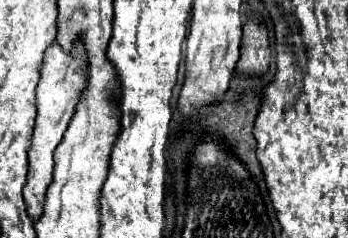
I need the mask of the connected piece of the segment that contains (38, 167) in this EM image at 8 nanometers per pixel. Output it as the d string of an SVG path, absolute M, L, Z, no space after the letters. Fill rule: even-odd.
M53 43L45 53L45 63L41 69L41 81L37 85L37 121L35 121L33 143L29 149L27 185L23 189L27 213L33 221L39 219L43 213L45 193L53 181L53 151L65 135L65 129L67 129L67 125L75 113L75 107L79 103L79 95L81 95L85 83L87 83L87 65L85 65L83 49L79 47L79 53L67 55L59 47L59 43Z

